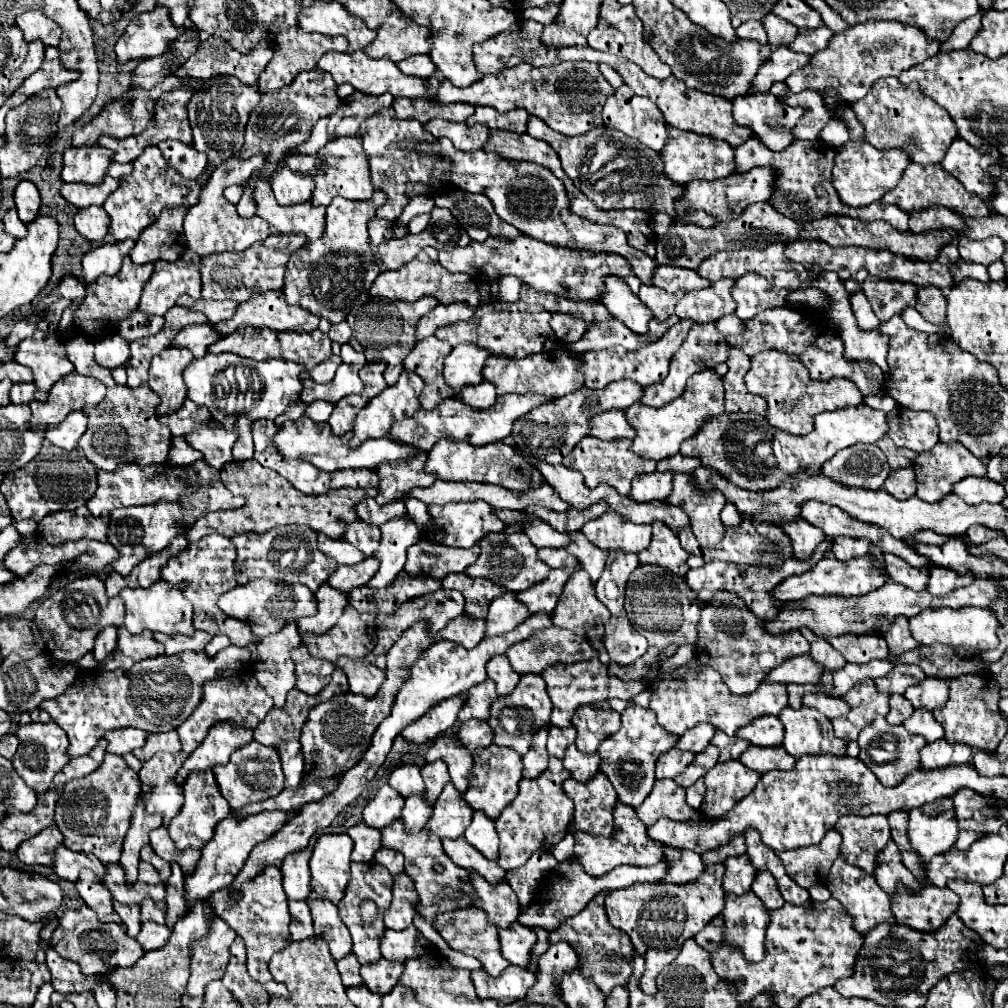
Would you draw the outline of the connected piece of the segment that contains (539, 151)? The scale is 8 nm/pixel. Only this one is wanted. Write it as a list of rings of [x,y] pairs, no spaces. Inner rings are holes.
[[[490,130],[490,138],[484,146],[486,152],[496,152],[504,158],[512,160],[526,160],[544,166],[544,158],[552,154],[552,146],[532,138],[530,134],[516,134],[508,130]]]

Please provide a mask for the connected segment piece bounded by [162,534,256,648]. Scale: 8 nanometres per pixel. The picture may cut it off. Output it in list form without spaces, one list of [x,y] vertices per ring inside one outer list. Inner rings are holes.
[[[210,534],[200,538],[194,544],[188,544],[188,550],[184,550],[184,554],[178,554],[176,558],[172,558],[172,562],[168,562],[168,566],[162,568],[162,580],[178,586],[180,582],[186,582],[188,588],[184,590],[184,596],[192,602],[194,606],[194,628],[196,630],[204,630],[212,636],[216,634],[226,634],[234,646],[250,646],[256,642],[250,626],[246,622],[240,622],[236,618],[226,616],[218,606],[218,598],[228,592],[232,586],[236,586],[234,580],[234,560],[236,560],[236,546],[230,538],[222,536],[222,534]]]

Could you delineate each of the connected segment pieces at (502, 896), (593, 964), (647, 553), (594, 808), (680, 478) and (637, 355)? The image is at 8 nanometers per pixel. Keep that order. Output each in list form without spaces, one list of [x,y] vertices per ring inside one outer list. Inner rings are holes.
[[[468,870],[468,878],[472,884],[472,892],[476,892],[474,904],[488,914],[488,920],[496,928],[504,928],[516,922],[520,914],[520,904],[516,902],[516,894],[512,894],[512,888],[506,882],[490,884],[474,870]]]
[[[604,892],[598,894],[580,914],[576,914],[572,918],[566,918],[558,930],[550,932],[550,942],[564,940],[564,942],[572,944],[578,950],[578,954],[582,956],[580,964],[582,964],[584,974],[588,974],[588,978],[592,978],[596,982],[596,986],[600,986],[600,990],[604,994],[608,994],[608,990],[612,990],[614,986],[626,986],[628,984],[634,946],[622,930],[616,930],[608,922],[608,916],[606,916],[606,910],[604,910],[604,896],[606,896]],[[592,948],[604,948],[604,950],[602,950],[602,954],[598,952],[598,954],[592,956],[592,954],[588,954]]]
[[[652,522],[654,534],[652,534],[652,542],[646,550],[642,550],[638,554],[638,560],[642,564],[660,564],[666,570],[672,570],[674,574],[684,576],[690,568],[686,564],[688,560],[688,552],[680,546],[678,536],[664,524],[664,522]]]
[[[602,772],[594,774],[588,782],[574,778],[564,780],[564,792],[574,802],[576,830],[588,834],[612,834],[612,806],[616,804],[616,790]]]
[[[674,474],[672,478],[672,492],[666,498],[668,504],[680,506],[694,528],[694,534],[702,546],[714,546],[720,542],[724,534],[724,524],[720,520],[720,512],[726,504],[724,494],[718,490],[712,492],[700,492],[696,490],[692,474]]]
[[[680,320],[678,324],[668,328],[668,332],[660,340],[650,342],[640,350],[624,350],[622,346],[616,346],[612,350],[604,350],[604,352],[586,352],[584,362],[580,364],[580,370],[584,370],[584,378],[586,378],[584,386],[586,388],[606,388],[610,382],[630,378],[630,380],[634,380],[634,382],[638,382],[638,384],[642,384],[646,388],[650,384],[656,384],[656,382],[664,380],[666,374],[668,374],[670,358],[680,348],[680,344],[686,340],[692,324],[694,322]]]

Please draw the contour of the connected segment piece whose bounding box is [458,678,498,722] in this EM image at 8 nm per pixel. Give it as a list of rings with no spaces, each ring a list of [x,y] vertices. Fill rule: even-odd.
[[[488,678],[484,680],[480,686],[472,686],[466,692],[466,702],[458,714],[460,722],[466,722],[470,718],[478,718],[478,720],[488,720],[490,714],[490,704],[496,700],[496,686],[494,682]]]

